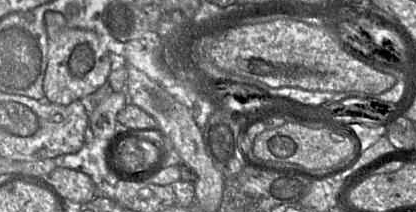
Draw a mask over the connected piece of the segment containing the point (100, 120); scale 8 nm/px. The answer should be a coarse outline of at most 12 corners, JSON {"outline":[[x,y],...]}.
{"outline":[[125,91],[89,107],[94,137],[108,140],[117,115],[128,104]]}

